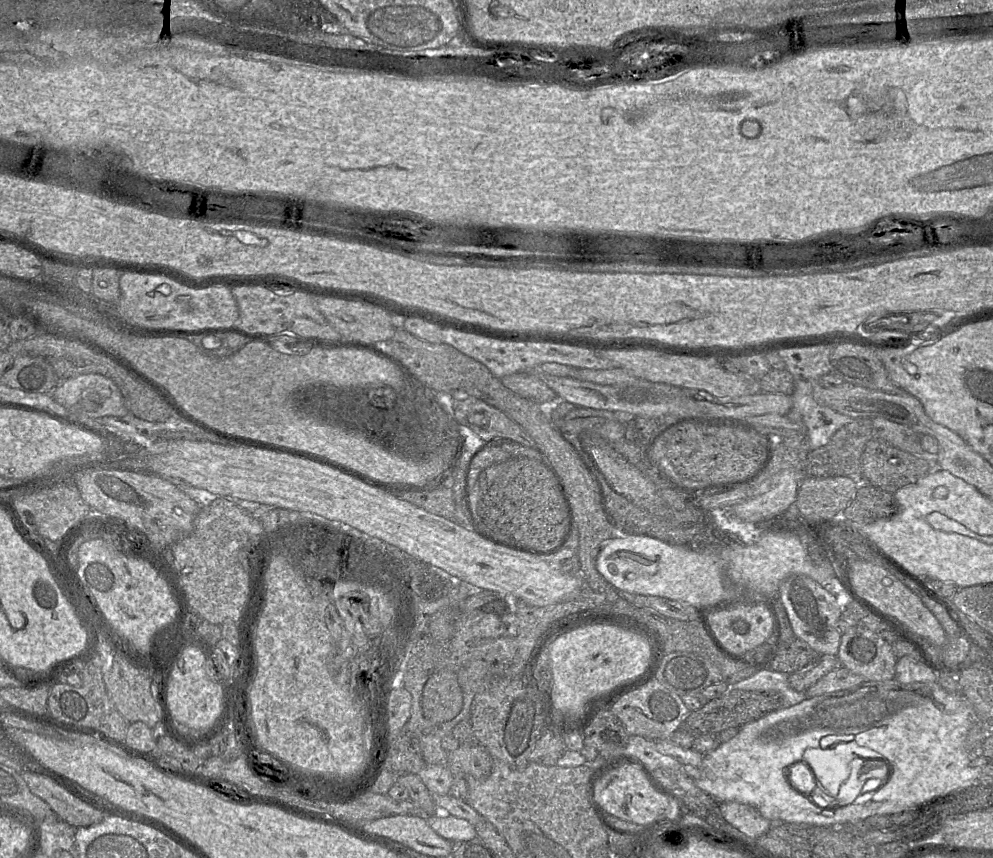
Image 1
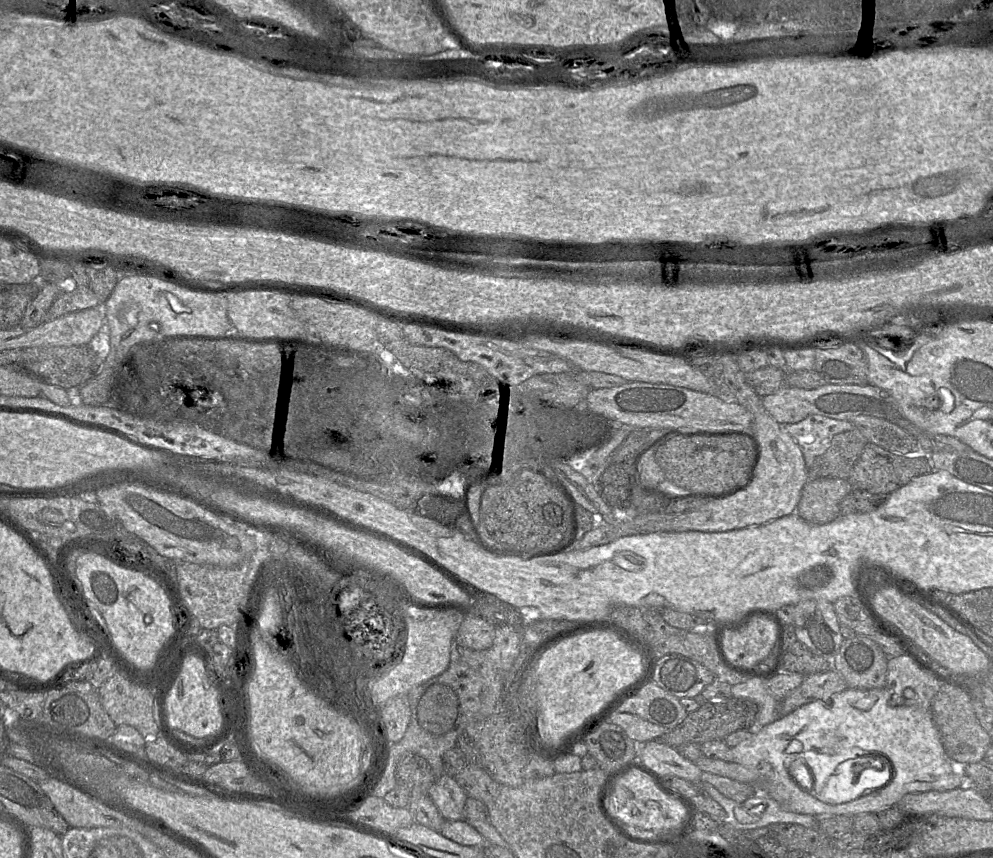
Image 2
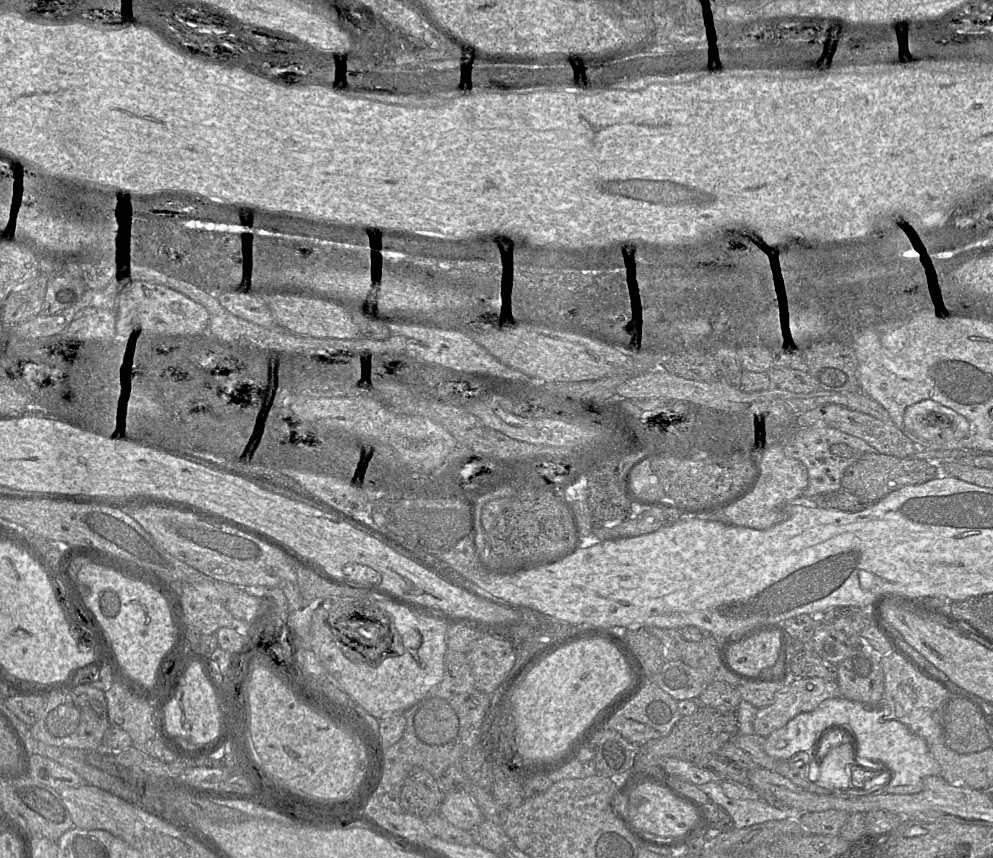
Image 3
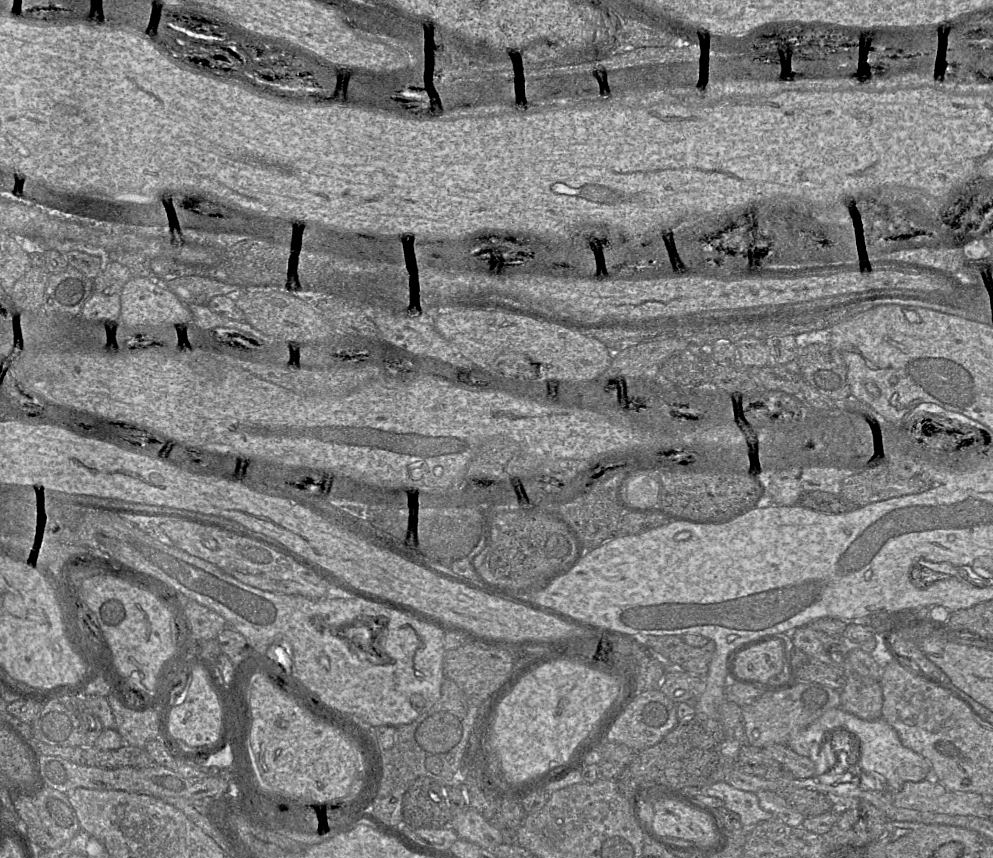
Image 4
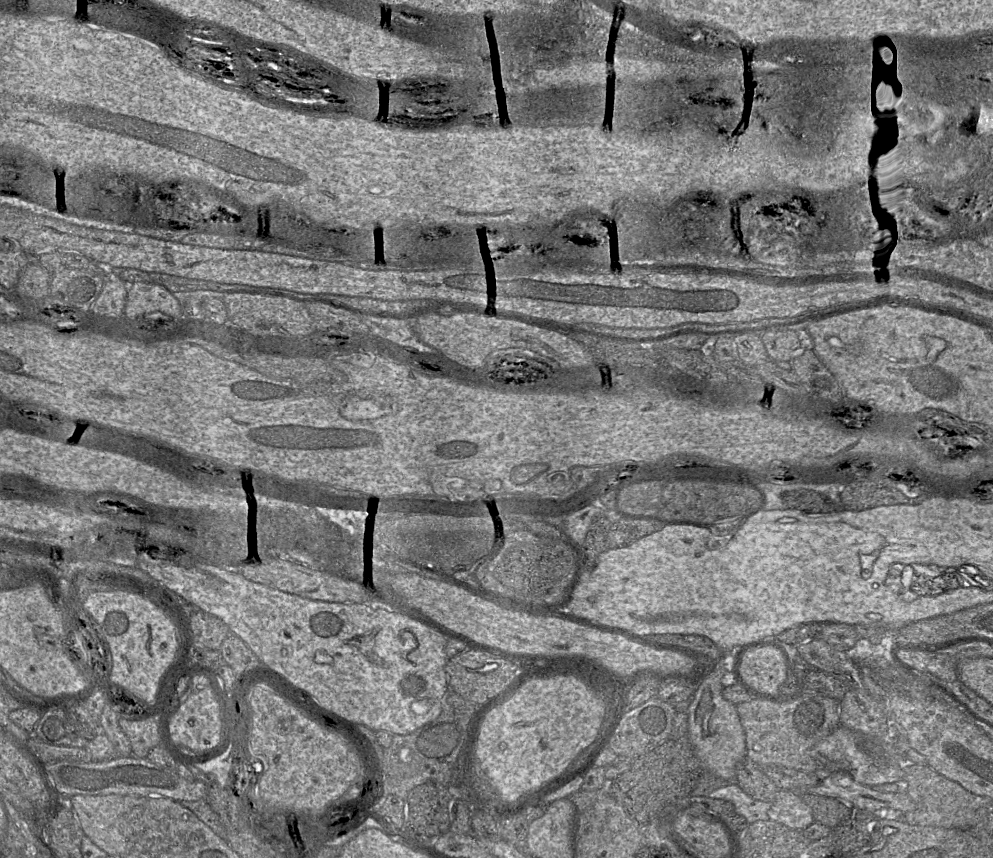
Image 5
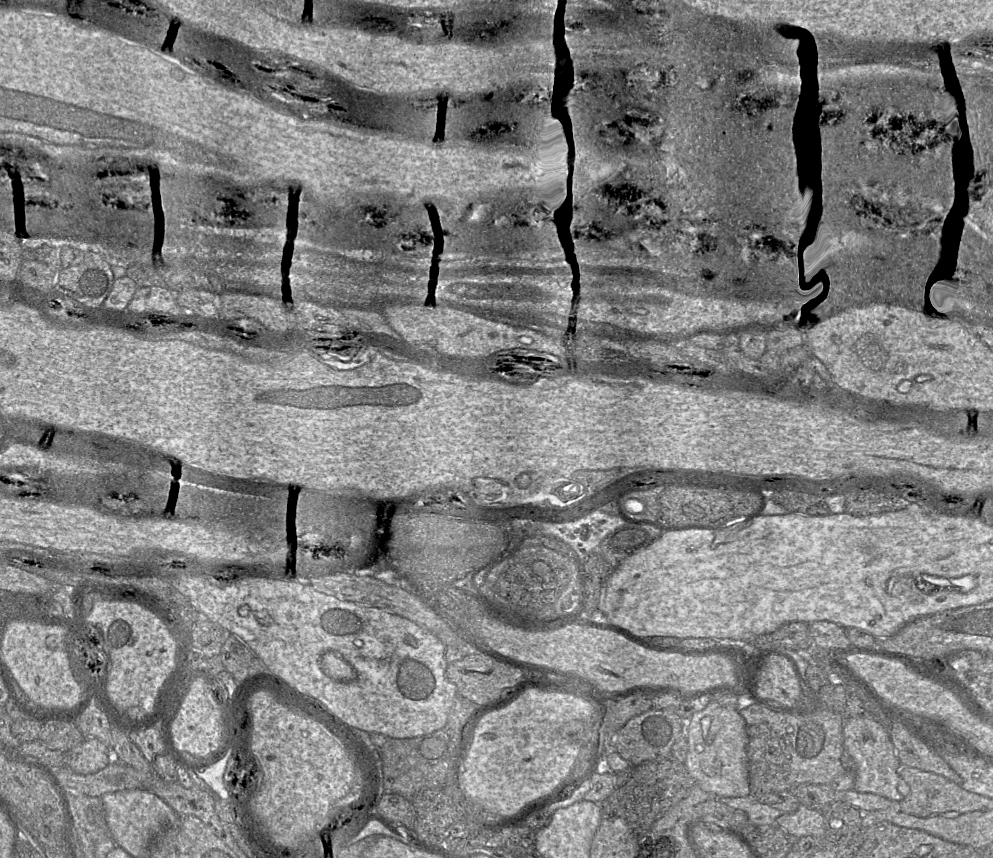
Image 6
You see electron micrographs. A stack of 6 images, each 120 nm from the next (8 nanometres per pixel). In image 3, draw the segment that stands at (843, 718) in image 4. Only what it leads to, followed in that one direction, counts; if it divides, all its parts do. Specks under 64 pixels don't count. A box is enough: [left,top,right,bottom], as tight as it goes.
[765,696,941,794]

